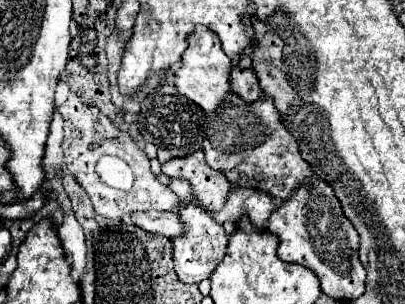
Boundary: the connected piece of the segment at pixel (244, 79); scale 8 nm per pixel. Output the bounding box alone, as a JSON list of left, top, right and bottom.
[231,66,261,104]

